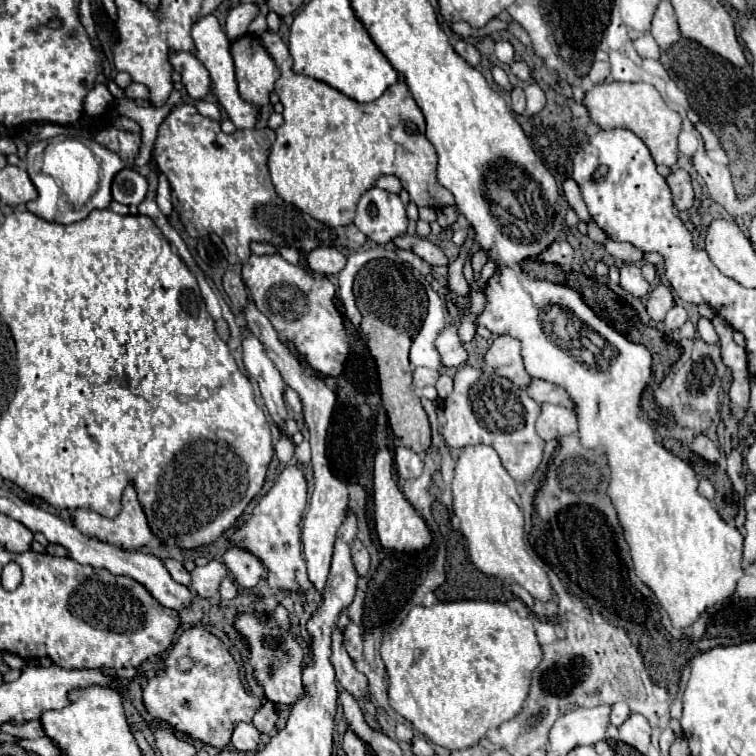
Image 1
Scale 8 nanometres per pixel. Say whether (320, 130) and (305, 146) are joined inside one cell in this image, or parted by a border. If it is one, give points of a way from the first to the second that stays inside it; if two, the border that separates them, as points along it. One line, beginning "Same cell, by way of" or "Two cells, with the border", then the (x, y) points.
Same cell, by way of (298, 126), (298, 133)

